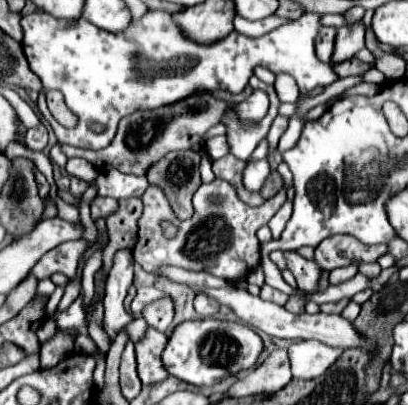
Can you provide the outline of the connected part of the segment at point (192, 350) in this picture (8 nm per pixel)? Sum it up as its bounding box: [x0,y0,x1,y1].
[161,319,263,387]

